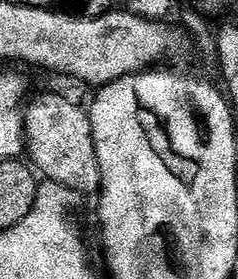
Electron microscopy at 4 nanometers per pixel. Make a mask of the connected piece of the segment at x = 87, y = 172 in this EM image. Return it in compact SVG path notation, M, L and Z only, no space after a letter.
M38 95L35 99L33 96L28 111L28 155L46 179L55 179L78 193L101 192L102 170L93 139L93 123L85 106L82 108L62 95Z

